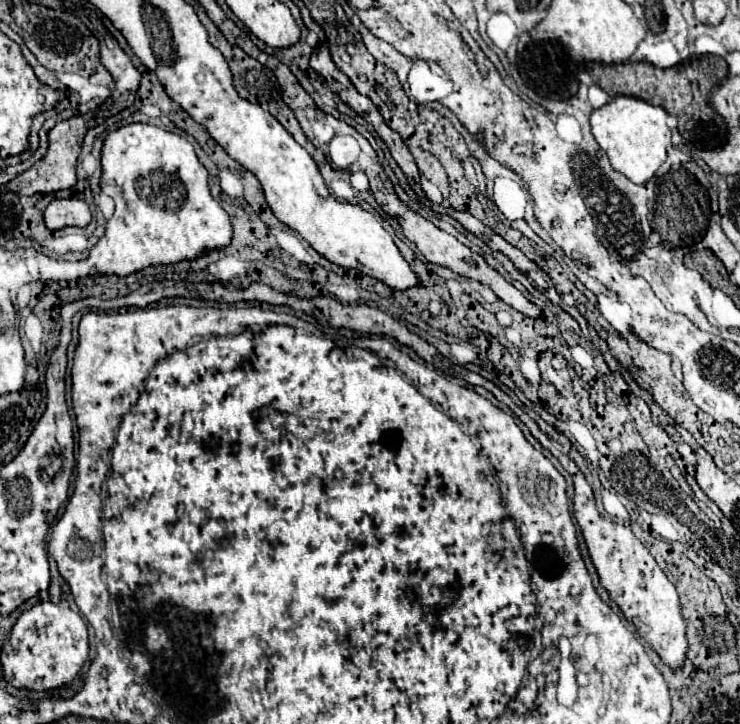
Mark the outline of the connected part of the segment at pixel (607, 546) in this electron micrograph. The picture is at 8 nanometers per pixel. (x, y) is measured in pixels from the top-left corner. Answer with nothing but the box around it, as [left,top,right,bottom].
[461,369,688,668]

